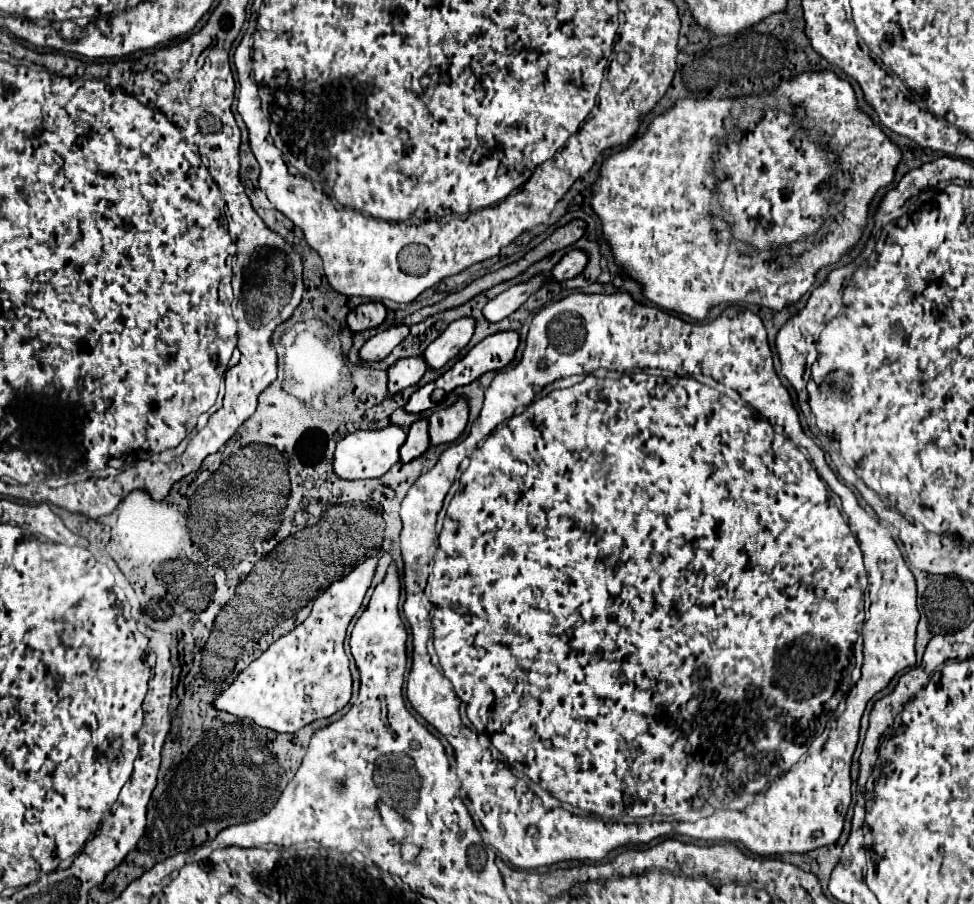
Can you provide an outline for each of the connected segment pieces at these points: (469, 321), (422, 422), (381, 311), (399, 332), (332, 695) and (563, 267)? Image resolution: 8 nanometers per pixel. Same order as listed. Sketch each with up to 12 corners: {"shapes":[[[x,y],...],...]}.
{"shapes":[[[474,317],[450,323],[424,351],[428,367],[440,369],[472,339]],[[428,419],[408,429],[400,461],[408,463],[430,447]],[[378,301],[362,303],[348,315],[358,333],[384,323],[388,309]],[[408,325],[384,329],[364,343],[360,357],[380,361],[410,335]],[[378,557],[334,581],[216,709],[278,733],[346,707],[346,629]],[[570,249],[552,269],[554,281],[572,279],[584,271],[588,253]]]}

